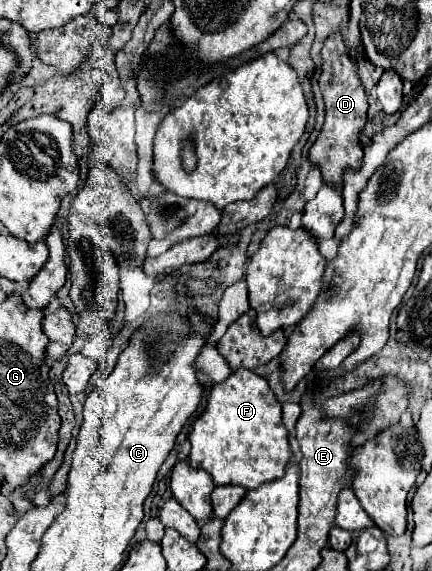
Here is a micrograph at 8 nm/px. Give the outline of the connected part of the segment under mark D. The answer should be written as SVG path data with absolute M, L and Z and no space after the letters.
M331 34L321 50L323 58L323 72L319 76L319 86L325 100L325 122L309 150L309 160L321 168L325 182L339 186L345 168L359 168L363 158L363 148L359 142L359 132L367 122L367 92L357 72L357 60L351 56L349 48L345 46L343 34Z

